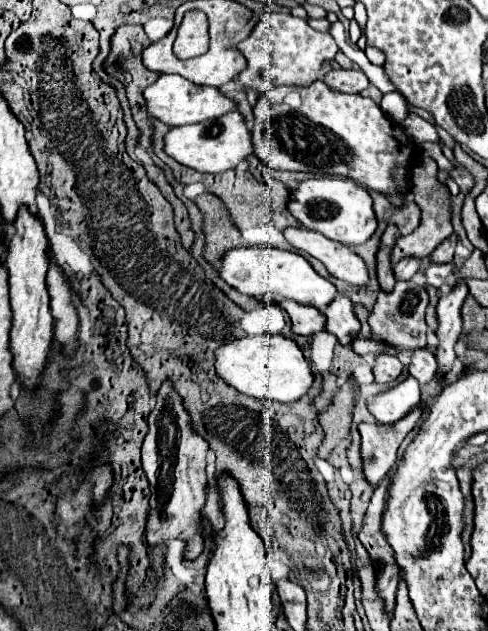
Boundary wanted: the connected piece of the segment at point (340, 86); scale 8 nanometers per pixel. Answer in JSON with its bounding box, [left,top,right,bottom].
[323,70,369,92]

